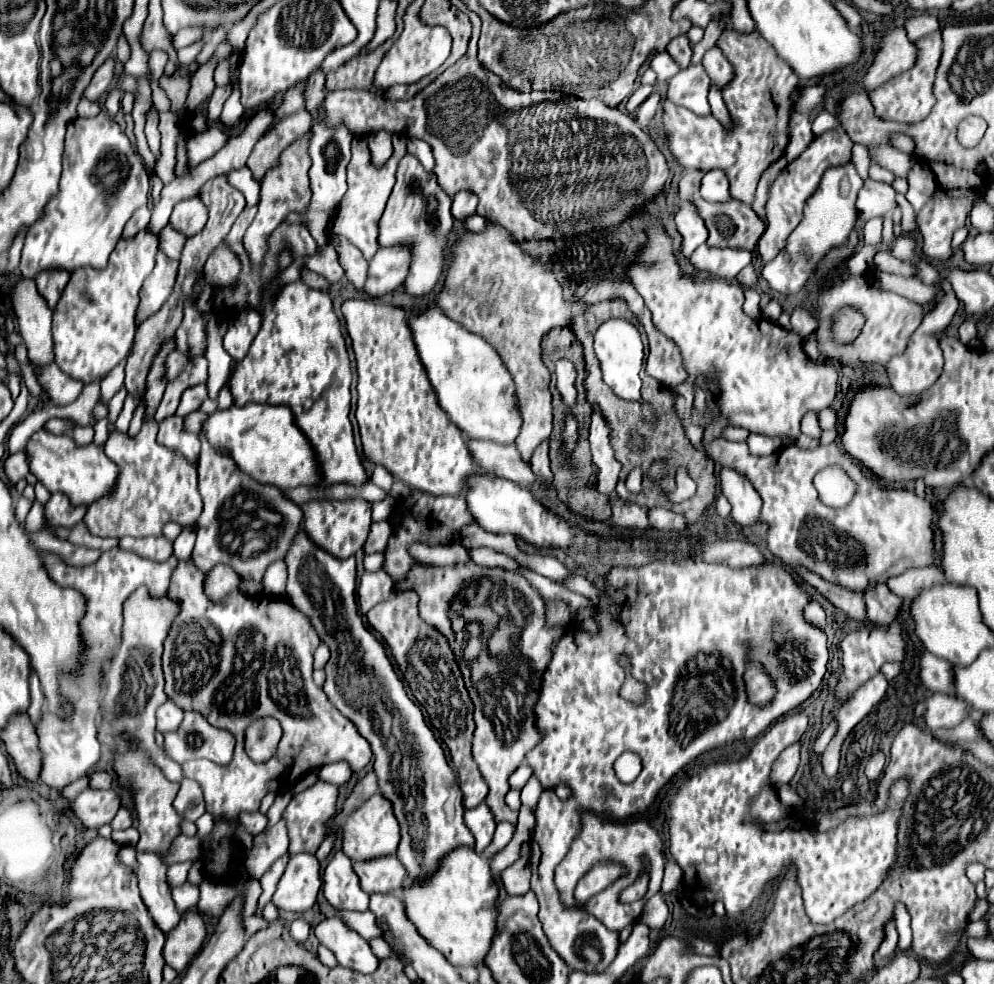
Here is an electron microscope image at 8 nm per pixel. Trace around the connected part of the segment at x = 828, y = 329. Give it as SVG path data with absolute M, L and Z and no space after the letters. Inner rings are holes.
M850 275L846 279L834 281L830 289L824 289L818 297L818 339L820 339L820 351L824 359L836 359L840 363L854 363L854 361L864 361L864 363L880 363L886 365L894 353L902 353L906 347L908 337L918 329L922 321L922 307L914 301L908 301L906 297L900 297L896 293L888 291L876 291L870 287L870 275ZM846 305L854 305L864 317L866 323L860 331L860 335L852 343L838 343L832 333L832 321L834 315L844 309Z

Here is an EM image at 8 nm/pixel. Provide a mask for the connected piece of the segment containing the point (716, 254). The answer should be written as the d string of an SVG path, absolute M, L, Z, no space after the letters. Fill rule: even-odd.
M700 245L692 257L690 263L696 269L702 271L710 271L712 275L720 277L720 279L736 279L736 275L750 265L750 253L748 251L740 251L740 249L716 249L716 247L708 247L708 245Z

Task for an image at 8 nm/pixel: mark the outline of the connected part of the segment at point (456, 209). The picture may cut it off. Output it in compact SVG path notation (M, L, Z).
M460 191L452 197L452 217L456 221L462 221L464 217L472 215L476 211L478 205L478 197L470 191Z

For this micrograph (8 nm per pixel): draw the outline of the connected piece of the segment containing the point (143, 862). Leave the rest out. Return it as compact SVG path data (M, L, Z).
M138 853L138 883L140 895L148 909L148 915L162 933L174 929L180 921L180 913L170 897L170 887L166 881L166 865L154 853Z

